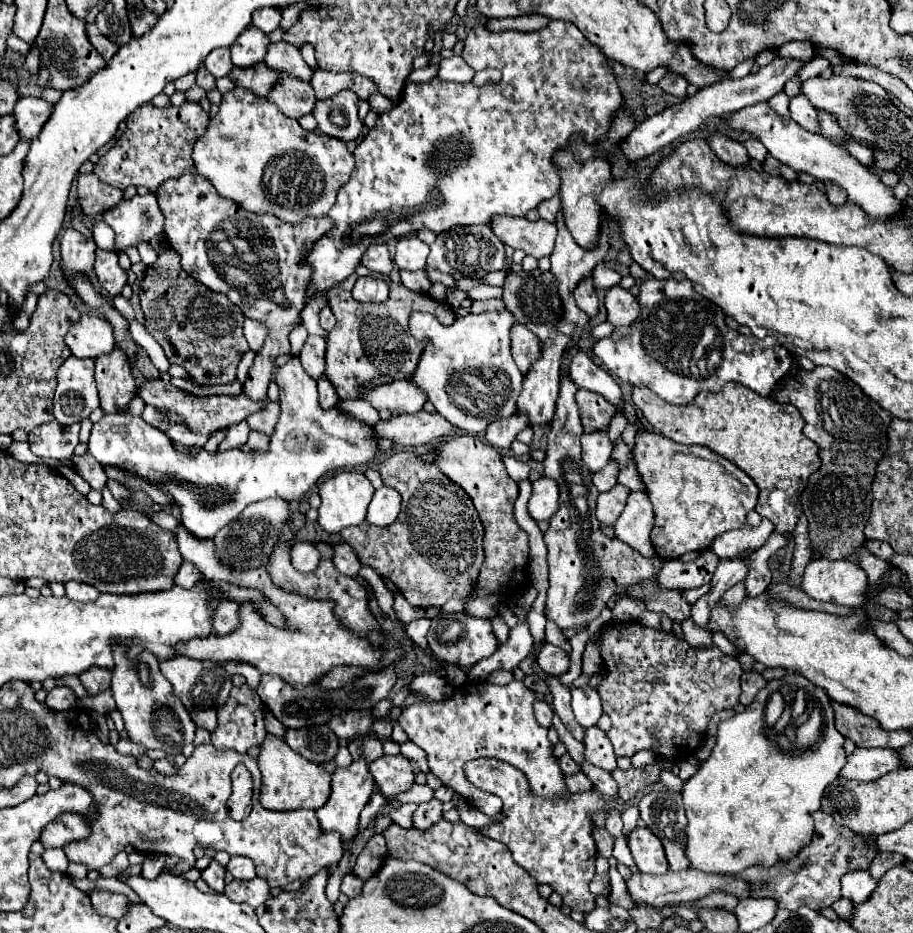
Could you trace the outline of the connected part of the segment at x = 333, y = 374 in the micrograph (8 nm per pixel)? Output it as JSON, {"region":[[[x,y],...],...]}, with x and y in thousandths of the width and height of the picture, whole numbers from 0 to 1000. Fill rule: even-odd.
{"region":[[[394,284],[381,299],[359,312],[359,327],[368,338],[368,348],[357,363],[357,404],[372,428],[392,428],[396,417],[434,406],[451,406],[462,378],[462,368],[456,365],[447,353],[447,342],[453,333],[473,335],[486,348],[495,348],[499,342],[491,325],[480,325],[469,314],[456,314],[442,305],[434,305],[425,297],[418,297],[427,305],[427,318],[421,325],[394,325],[386,320],[383,312],[390,297],[396,295],[405,295],[405,290]]]}

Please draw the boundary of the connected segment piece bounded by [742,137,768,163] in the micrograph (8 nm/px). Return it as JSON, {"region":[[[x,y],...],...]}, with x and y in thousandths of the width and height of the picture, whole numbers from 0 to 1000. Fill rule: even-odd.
{"region":[[[821,147],[821,149],[817,149],[813,155],[817,158],[817,162],[819,162],[819,166],[821,166],[821,168],[830,170],[832,175],[837,173],[837,168],[839,168],[839,164],[841,164],[841,162],[839,162],[839,158],[837,158],[837,155],[835,155],[830,149]]]}

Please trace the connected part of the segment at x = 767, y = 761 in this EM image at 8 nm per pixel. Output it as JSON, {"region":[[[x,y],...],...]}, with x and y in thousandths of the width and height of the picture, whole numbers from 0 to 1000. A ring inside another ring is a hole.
{"region":[[[843,730],[817,758],[815,764],[806,764],[802,771],[786,777],[786,794],[778,814],[773,814],[767,820],[765,829],[749,839],[747,859],[754,876],[751,921],[756,923],[756,931],[800,938],[813,936],[824,927],[841,931],[852,923],[867,921],[878,908],[889,901],[889,871],[898,867],[898,856],[905,841],[918,833],[920,824],[927,818],[927,807],[922,801],[924,790],[913,779],[913,762],[907,753],[907,747],[903,749],[900,745],[892,743],[892,756],[900,760],[900,794],[876,807],[859,807],[846,798],[837,788],[837,760],[843,745],[852,736],[854,730]]]}

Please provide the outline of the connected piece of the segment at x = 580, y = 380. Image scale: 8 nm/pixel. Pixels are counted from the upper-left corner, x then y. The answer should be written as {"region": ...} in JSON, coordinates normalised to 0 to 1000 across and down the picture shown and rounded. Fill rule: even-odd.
{"region":[[[637,376],[631,378],[631,383],[624,387],[622,402],[633,417],[644,417],[644,419],[657,421],[675,436],[675,443],[683,443],[681,419],[679,419],[677,411],[659,393],[655,393],[642,378],[637,378]]]}

